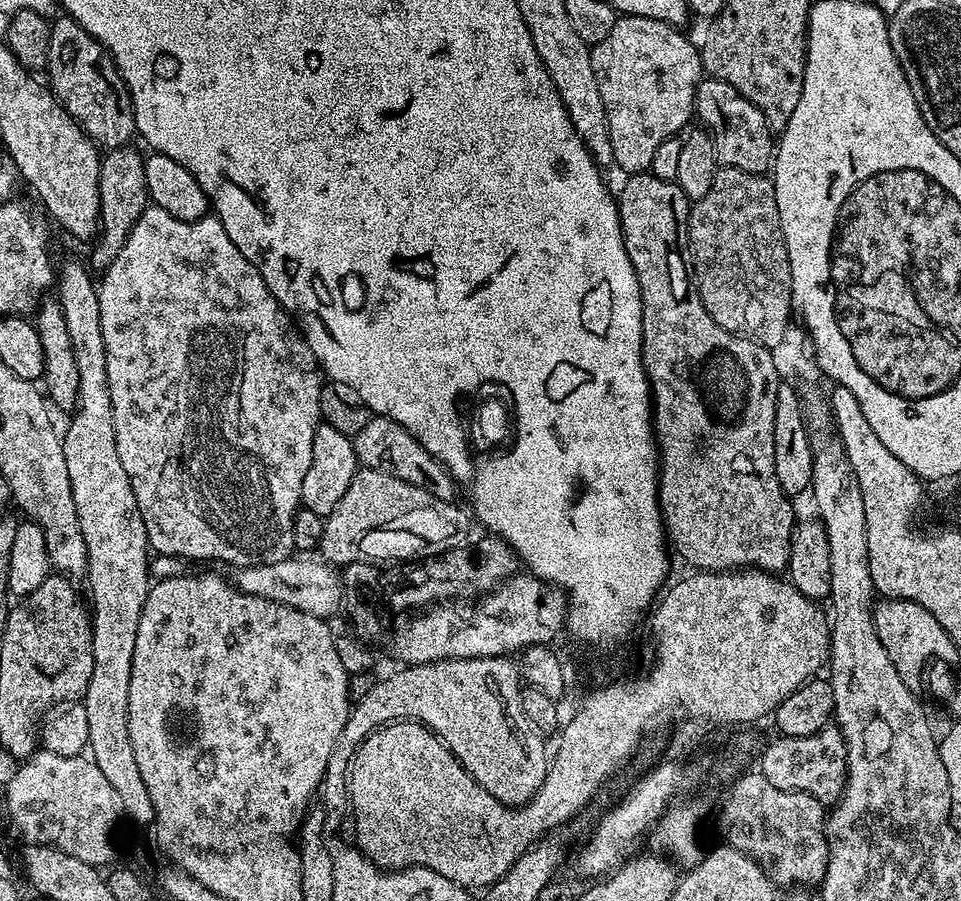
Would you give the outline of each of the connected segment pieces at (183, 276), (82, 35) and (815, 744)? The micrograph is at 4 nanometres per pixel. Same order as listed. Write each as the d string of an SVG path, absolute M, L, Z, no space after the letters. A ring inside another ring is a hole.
M150 206L138 218L138 222L130 230L122 250L114 258L110 267L103 269L101 278L98 280L98 314L102 322L102 342L106 342L106 378L110 382L110 406L112 407L112 417L114 418L114 430L116 431L116 441L118 442L118 458L122 458L122 470L130 478L130 486L134 490L134 498L138 502L138 510L142 514L142 522L146 526L148 535L148 546L153 553L161 556L174 556L188 560L221 560L224 564L232 564L236 568L249 568L250 566L270 566L274 562L282 562L293 555L296 543L294 542L294 518L300 511L300 495L302 494L302 478L306 478L306 470L310 470L310 450L314 450L314 434L322 423L320 414L320 390L322 387L322 369L316 363L316 356L310 350L310 346L304 341L303 335L294 323L293 317L284 311L284 308L276 301L274 294L266 286L262 274L248 259L230 242L230 234L222 226L222 222L217 220L215 215L203 216L201 220L195 222L182 222L166 210Z
M61 15L61 20L52 20L48 34L48 75L47 83L56 95L62 107L80 123L83 130L91 140L96 141L101 149L111 150L122 148L129 143L131 136L137 135L136 119L134 118L134 106L132 95L128 93L128 83L120 77L120 71L116 63L108 54L108 49L103 48L89 32L82 30L78 21L71 16Z
M835 726L823 728L812 736L780 736L762 752L759 753L758 771L778 790L804 792L825 806L835 804L844 792L848 777L846 746Z

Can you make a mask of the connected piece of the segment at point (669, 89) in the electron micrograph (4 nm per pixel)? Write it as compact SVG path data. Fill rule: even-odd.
M621 15L614 22L614 30L610 30L602 42L591 45L594 78L598 78L598 94L606 110L606 122L610 126L614 164L624 174L649 171L658 146L662 146L666 138L683 133L689 127L688 119L693 119L696 88L702 79L700 49L680 32L683 31L675 24L645 16Z

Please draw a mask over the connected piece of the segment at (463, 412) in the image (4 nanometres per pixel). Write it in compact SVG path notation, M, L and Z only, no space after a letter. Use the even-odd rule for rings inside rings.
M477 381L474 388L466 390L451 406L455 415L454 430L462 440L464 451L472 455L474 468L492 467L497 462L507 462L519 443L519 427L522 426L522 409L510 394L509 384L503 382Z

